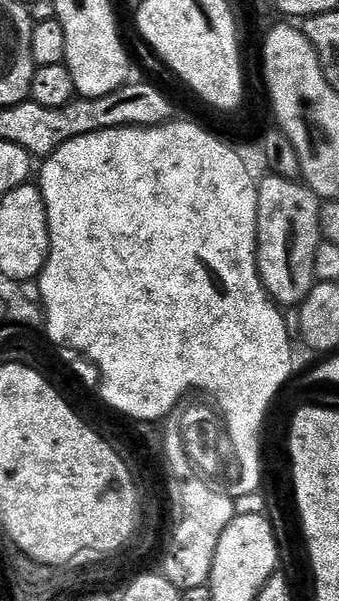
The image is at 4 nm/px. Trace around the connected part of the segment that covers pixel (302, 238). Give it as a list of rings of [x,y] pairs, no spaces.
[[[276,175],[257,181],[257,270],[263,287],[278,306],[300,306],[315,284],[315,251],[322,243],[321,206],[316,193],[300,180],[288,181]]]

